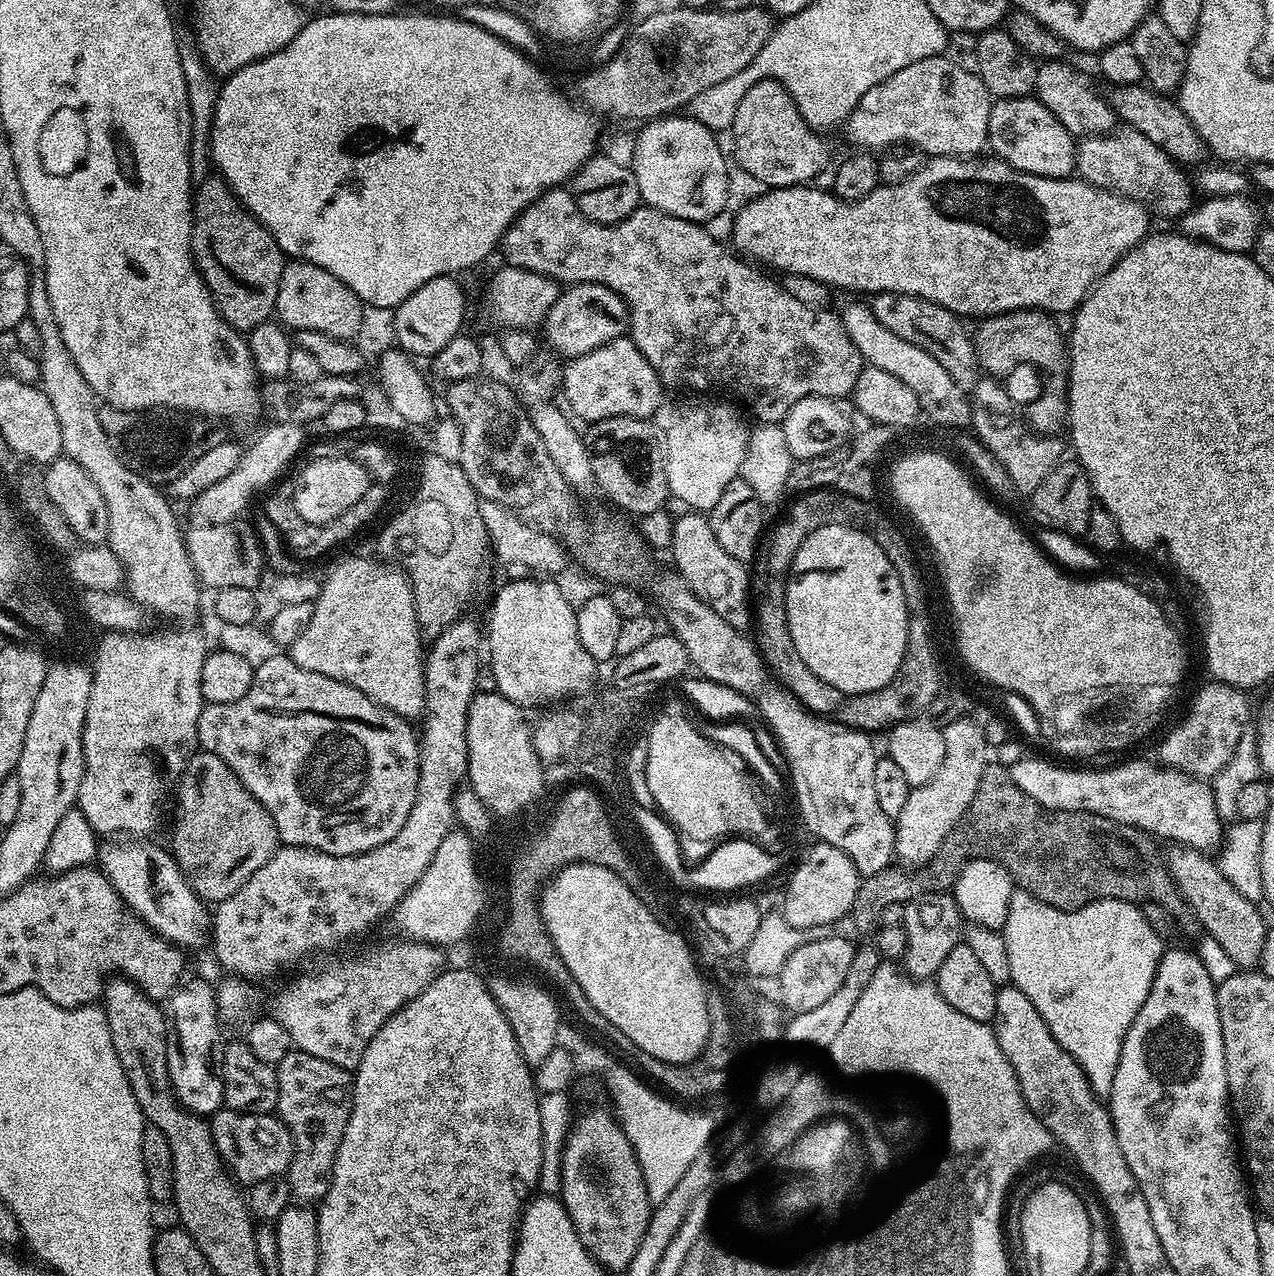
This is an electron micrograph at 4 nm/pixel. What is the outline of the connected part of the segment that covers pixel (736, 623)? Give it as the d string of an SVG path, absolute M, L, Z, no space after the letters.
M695 510L683 513L685 516L677 515L672 521L672 547L670 555L674 563L675 571L680 573L681 578L688 584L688 588L714 614L719 614L723 620L730 622L730 626L744 630L753 623L754 612L748 608L748 572L745 561L730 558L718 538L714 538L714 530L710 530L710 522L707 515Z

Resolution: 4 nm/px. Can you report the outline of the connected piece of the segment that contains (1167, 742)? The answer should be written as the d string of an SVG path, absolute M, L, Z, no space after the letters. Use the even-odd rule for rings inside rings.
M1219 682L1207 683L1197 690L1188 717L1160 744L1159 763L1193 778L1216 776L1231 762L1252 712L1245 689Z

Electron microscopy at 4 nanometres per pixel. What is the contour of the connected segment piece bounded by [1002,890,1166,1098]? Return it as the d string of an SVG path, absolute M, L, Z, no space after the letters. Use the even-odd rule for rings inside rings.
M1023 890L1013 891L1002 935L1009 955L1011 983L1038 1006L1050 1034L1083 1066L1096 1095L1107 1097L1114 1070L1118 1070L1126 1030L1130 1030L1130 1022L1134 1022L1146 994L1150 994L1154 974L1166 951L1165 941L1150 930L1143 911L1126 900L1099 900L1078 912L1063 912Z

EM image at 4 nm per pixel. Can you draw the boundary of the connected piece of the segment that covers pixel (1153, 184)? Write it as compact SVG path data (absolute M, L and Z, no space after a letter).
M1127 126L1117 127L1102 136L1086 136L1076 146L1075 175L1085 184L1093 184L1117 196L1125 196L1147 208L1153 217L1185 216L1194 206L1194 184L1183 167L1170 159L1166 150L1154 146L1146 134Z

